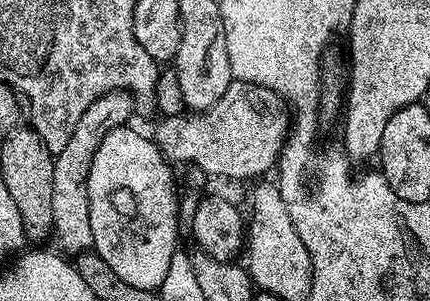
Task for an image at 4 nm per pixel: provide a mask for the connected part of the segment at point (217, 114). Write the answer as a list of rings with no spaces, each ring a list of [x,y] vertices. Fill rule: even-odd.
[[[234,81],[223,92],[219,101],[208,106],[200,112],[176,114],[170,118],[162,117],[157,126],[155,141],[161,153],[169,159],[170,163],[185,162],[186,167],[197,166],[207,176],[213,174],[217,178],[253,178],[260,179],[274,169],[277,157],[285,150],[285,140],[291,133],[289,127],[291,114],[287,109],[284,98],[280,98],[273,90],[272,85],[262,84],[260,81],[251,82]]]

